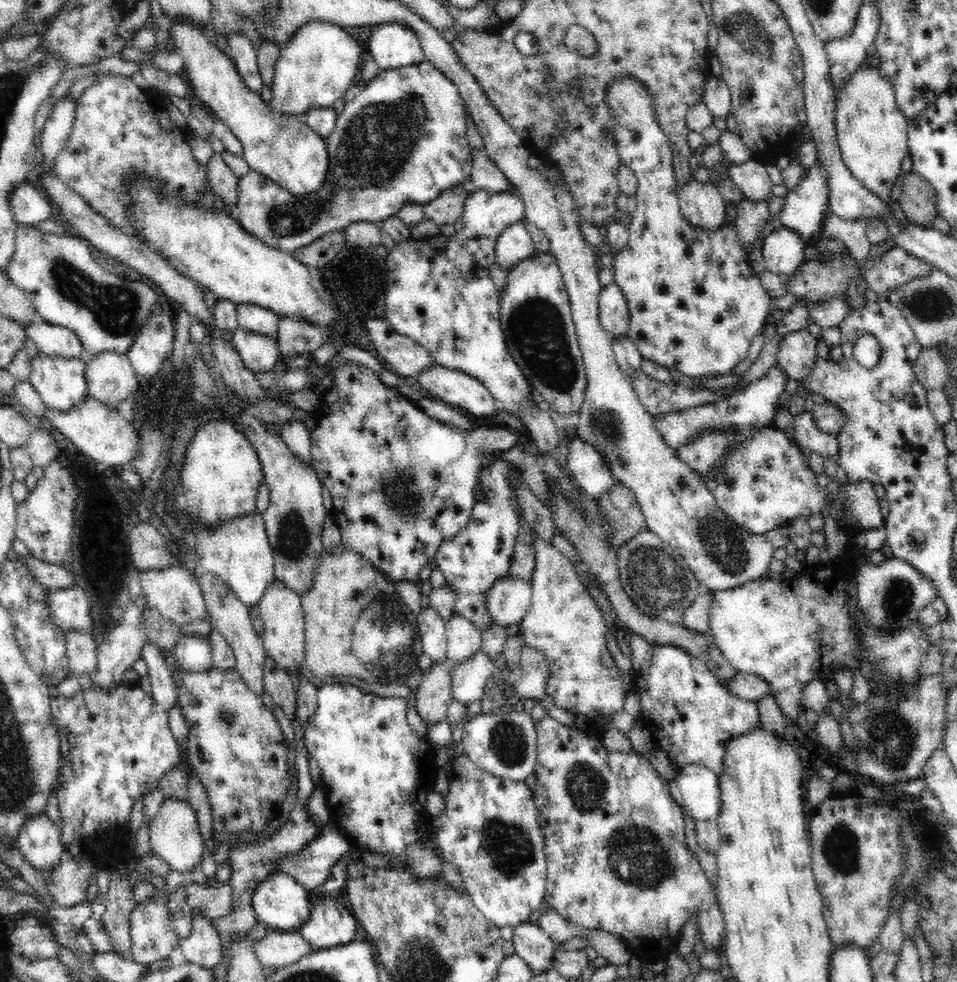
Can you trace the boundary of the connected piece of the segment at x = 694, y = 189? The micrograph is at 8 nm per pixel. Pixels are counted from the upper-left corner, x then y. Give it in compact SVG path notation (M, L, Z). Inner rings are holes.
M691 179L678 190L682 215L690 225L710 233L726 224L727 202L715 185Z

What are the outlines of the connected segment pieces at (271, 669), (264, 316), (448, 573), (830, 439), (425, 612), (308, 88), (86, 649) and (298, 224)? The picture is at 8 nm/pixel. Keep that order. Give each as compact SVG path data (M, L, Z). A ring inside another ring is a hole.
M268 655L264 662L265 689L272 697L275 705L282 709L284 714L293 722L298 707L296 707L296 690L294 682L290 680L287 672L274 665L273 659Z
M236 305L237 321L240 327L256 333L276 337L279 317L270 309L258 305Z
M494 458L490 468L484 464L480 470L480 486L488 490L488 500L475 502L468 524L451 541L443 542L436 553L435 561L438 568L452 588L456 602L453 603L453 612L456 616L464 617L472 622L478 630L486 630L492 626L492 616L488 614L486 596L496 581L503 580L510 575L511 558L514 557L516 536L518 536L518 516L522 516L523 509L519 506L512 484L519 485L521 478L510 480L510 466L508 462L502 464L500 458Z
M804 411L794 416L795 440L805 450L815 452L822 458L830 458L836 462L837 455L840 454L840 443L834 434L825 434L820 430L812 418L812 412Z
M434 607L421 608L418 616L418 632L422 638L423 652L433 662L444 662L447 659L446 626Z
M322 20L300 25L280 49L272 80L272 109L281 116L302 119L308 109L330 108L355 84L354 78L361 70L365 54L360 38L356 38L354 32L349 34L342 25Z
M65 631L66 637L66 649L69 659L69 666L71 672L74 672L77 676L81 677L83 674L90 675L92 677L96 674L96 666L98 666L98 646L96 640L84 631Z
M425 59L418 64L400 68L400 70L386 70L378 73L373 79L369 80L364 88L360 88L359 94L349 102L345 102L345 107L337 114L334 130L325 138L328 146L328 159L330 159L331 169L328 170L327 185L323 189L316 190L315 193L308 195L294 196L284 191L278 184L264 177L264 175L251 171L243 178L239 179L239 190L237 191L237 221L240 222L242 229L252 236L260 239L265 245L278 249L285 253L296 253L308 245L311 245L318 238L329 233L343 231L350 223L370 222L375 223L378 220L386 220L396 216L398 210L402 210L404 205L426 205L434 201L442 193L455 189L456 186L462 186L466 180L471 180L472 176L472 146L470 146L466 137L466 112L467 107L463 98L460 96L459 88L446 78L438 68L430 61Z

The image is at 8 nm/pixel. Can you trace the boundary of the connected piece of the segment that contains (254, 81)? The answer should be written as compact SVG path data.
M230 33L227 37L230 46L228 56L232 59L240 78L253 93L260 93L264 88L264 81L260 76L257 61L257 50L253 42L243 33Z

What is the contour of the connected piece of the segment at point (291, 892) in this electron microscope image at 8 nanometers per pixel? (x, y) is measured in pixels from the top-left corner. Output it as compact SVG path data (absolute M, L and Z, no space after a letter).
M282 871L262 880L253 891L250 900L259 922L266 924L269 930L295 933L300 931L305 922L308 922L315 903L313 895L307 888L304 888L303 884Z

